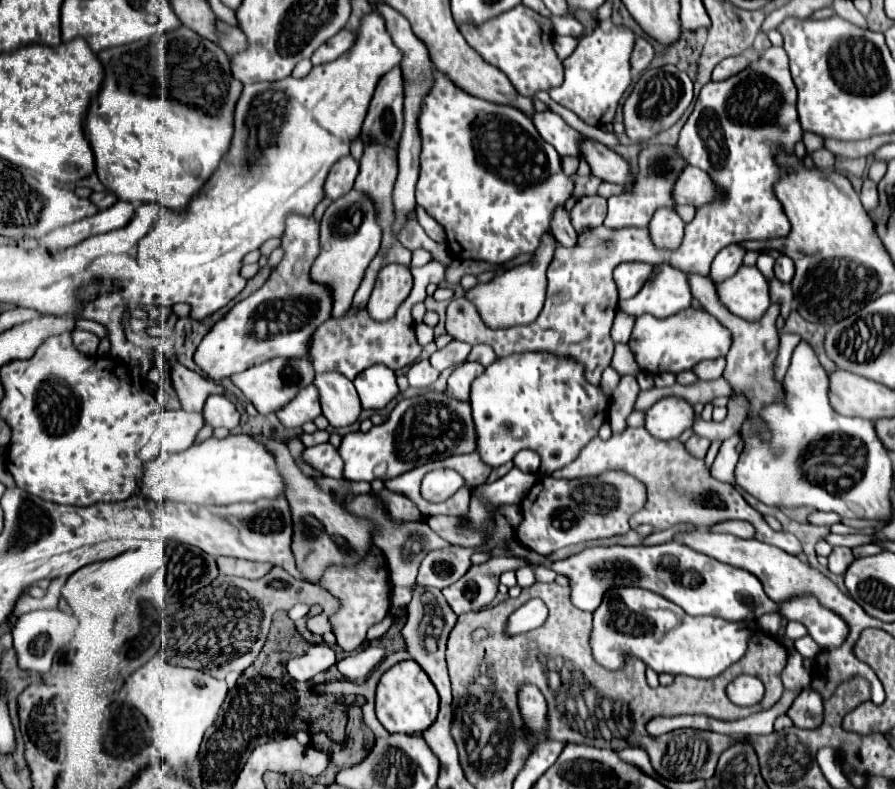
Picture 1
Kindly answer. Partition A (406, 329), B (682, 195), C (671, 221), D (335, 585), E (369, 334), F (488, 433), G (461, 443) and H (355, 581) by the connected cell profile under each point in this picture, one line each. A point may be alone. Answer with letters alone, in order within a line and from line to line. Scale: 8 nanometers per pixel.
A E
B
C
D H
F
G

